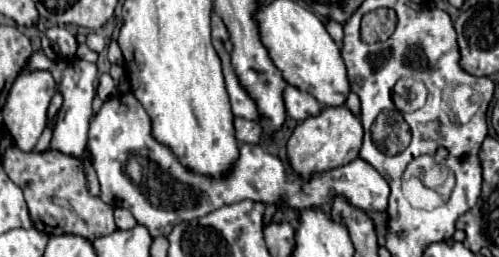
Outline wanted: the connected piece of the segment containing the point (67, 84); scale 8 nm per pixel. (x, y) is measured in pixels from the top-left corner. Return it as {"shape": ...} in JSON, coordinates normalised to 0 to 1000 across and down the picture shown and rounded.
{"shape":[[[72,198],[60,222],[56,253],[68,261],[68,268],[104,276],[108,315],[112,315],[112,339],[128,370],[128,401],[124,401],[120,440],[116,440],[116,486],[112,486],[108,525],[104,525],[104,580],[124,588],[132,603],[164,611],[164,588],[172,580],[172,549],[176,549],[180,463],[184,463],[184,385],[192,370],[192,331],[188,331],[192,323],[192,292],[196,292],[192,245],[176,245],[176,237],[156,230],[156,222],[140,222],[140,230],[128,230],[124,222],[124,230],[100,237],[88,206]]]}

